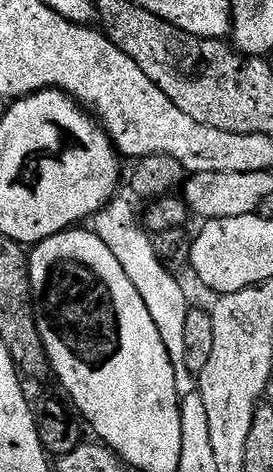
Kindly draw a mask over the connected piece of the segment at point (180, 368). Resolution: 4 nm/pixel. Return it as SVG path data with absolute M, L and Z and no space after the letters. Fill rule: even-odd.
M112 198L103 209L96 212L90 223L91 230L96 232L99 239L106 241L106 249L114 253L118 265L122 265L126 277L130 277L134 289L138 289L139 295L142 296L150 318L154 320L154 326L162 337L162 345L166 345L166 353L170 353L170 361L174 365L174 385L178 393L182 397L197 394L197 376L192 375L190 369L186 369L185 330L186 317L190 310L188 295L184 292L183 285L179 283L180 279L168 271L167 265L155 252L153 236L144 230L138 207L136 211L137 204L131 198L128 198L129 200L120 198Z

